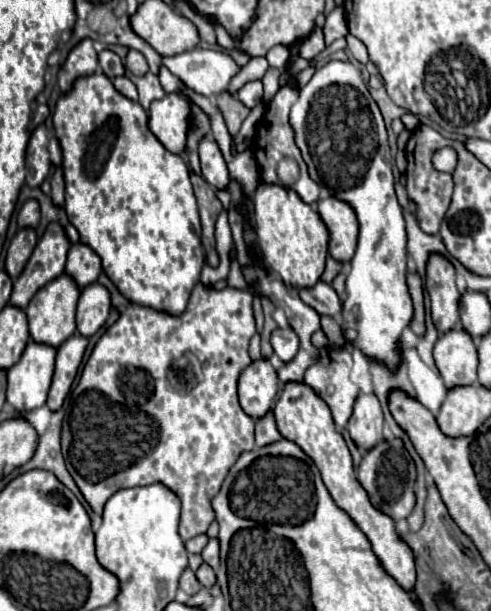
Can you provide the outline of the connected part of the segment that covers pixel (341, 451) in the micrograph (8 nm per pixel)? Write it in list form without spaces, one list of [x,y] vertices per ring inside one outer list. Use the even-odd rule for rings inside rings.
[[[286,382],[278,402],[274,404],[274,418],[276,418],[276,426],[278,426],[280,434],[286,440],[296,442],[314,460],[314,464],[318,466],[330,496],[334,498],[334,502],[342,510],[346,510],[350,514],[350,518],[368,536],[368,540],[370,540],[376,556],[380,558],[382,566],[386,568],[386,572],[404,590],[412,592],[414,580],[416,580],[414,556],[410,554],[410,548],[400,540],[400,536],[398,536],[398,532],[394,528],[392,518],[386,518],[386,514],[382,514],[380,510],[376,510],[370,504],[366,490],[356,480],[354,466],[352,466],[352,456],[348,452],[348,446],[346,446],[342,434],[334,428],[334,420],[332,420],[328,404],[308,384],[304,384],[304,382]]]

